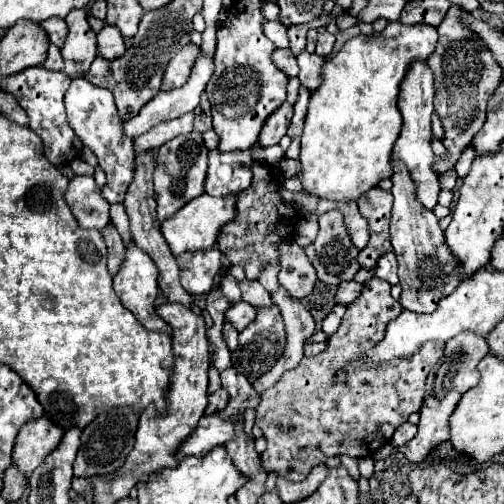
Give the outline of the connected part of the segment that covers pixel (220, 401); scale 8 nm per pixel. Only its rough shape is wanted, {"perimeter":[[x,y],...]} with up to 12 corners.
{"perimeter":[[225,388],[209,396],[209,412],[223,410],[229,404]]}

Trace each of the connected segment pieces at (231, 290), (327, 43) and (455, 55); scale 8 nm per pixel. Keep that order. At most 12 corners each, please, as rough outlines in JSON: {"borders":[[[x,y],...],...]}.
{"borders":[[[227,274],[221,294],[231,302],[241,300],[239,280]],[[321,30],[317,38],[319,56],[327,56],[333,48],[335,36]],[[453,4],[427,58],[449,170],[485,122],[501,66]]]}

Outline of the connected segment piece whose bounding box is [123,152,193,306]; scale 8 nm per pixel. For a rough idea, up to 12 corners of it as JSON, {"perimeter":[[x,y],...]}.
{"perimeter":[[137,154],[125,210],[131,234],[159,268],[169,302],[191,306],[155,216],[153,166]]}

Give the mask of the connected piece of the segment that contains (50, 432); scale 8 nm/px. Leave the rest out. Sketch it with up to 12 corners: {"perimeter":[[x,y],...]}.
{"perimeter":[[45,416],[17,436],[13,464],[29,476],[59,446]]}

